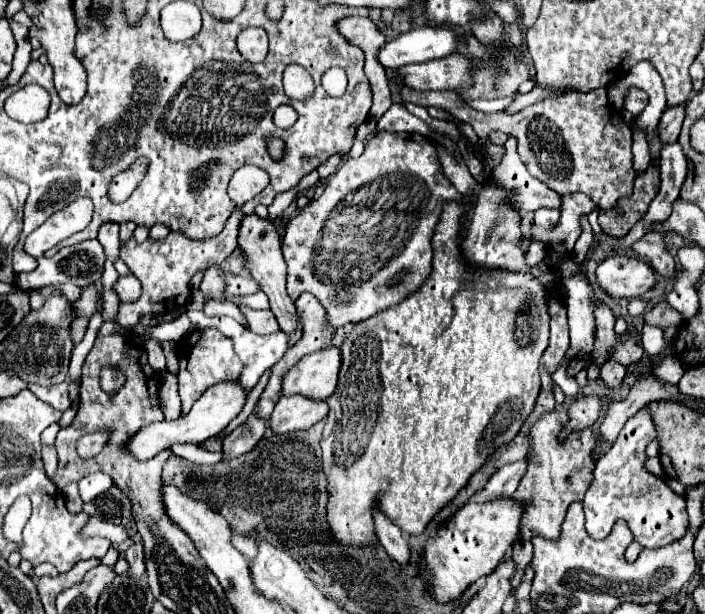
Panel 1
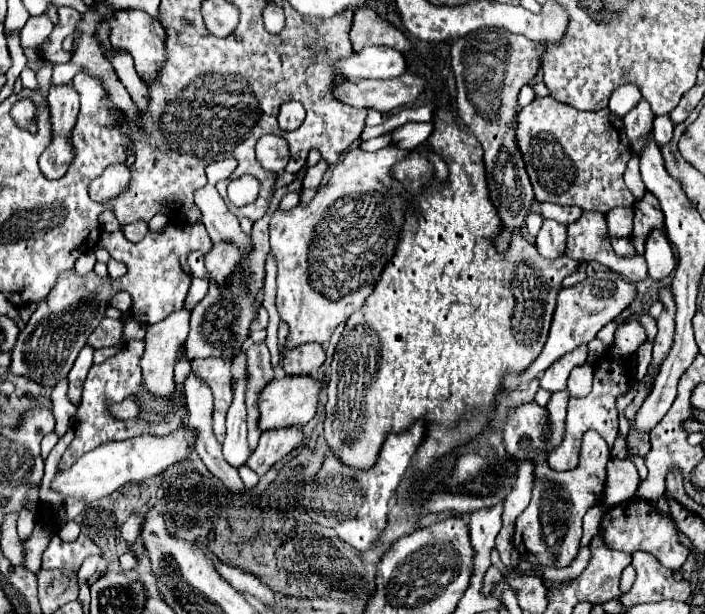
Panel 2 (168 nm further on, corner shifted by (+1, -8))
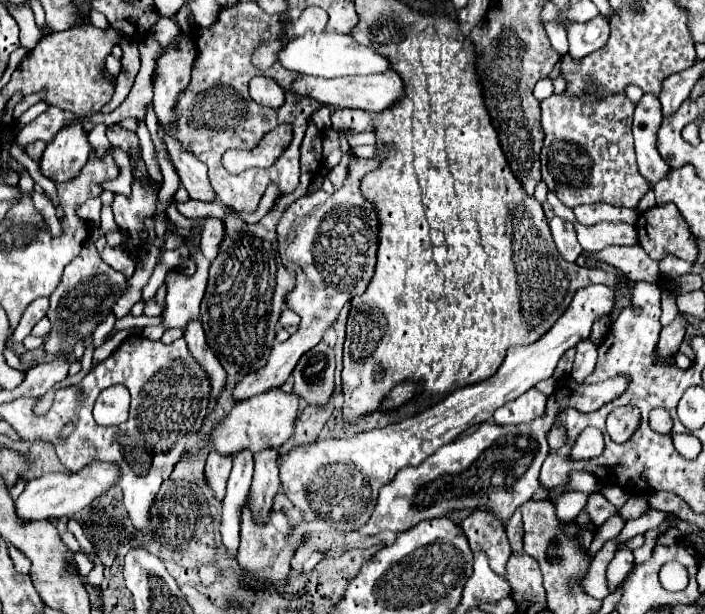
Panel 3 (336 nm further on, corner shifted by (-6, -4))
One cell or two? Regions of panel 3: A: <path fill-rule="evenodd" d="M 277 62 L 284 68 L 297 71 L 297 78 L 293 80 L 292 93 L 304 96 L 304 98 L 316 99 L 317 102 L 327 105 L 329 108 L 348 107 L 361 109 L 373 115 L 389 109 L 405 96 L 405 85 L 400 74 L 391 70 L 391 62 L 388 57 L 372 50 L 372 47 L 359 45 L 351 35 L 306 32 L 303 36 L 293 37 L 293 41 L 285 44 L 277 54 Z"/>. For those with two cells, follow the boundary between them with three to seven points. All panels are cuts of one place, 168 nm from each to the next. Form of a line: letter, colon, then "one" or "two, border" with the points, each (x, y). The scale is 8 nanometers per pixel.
A: two, border (390, 70), (329, 78), (310, 74), (298, 75)

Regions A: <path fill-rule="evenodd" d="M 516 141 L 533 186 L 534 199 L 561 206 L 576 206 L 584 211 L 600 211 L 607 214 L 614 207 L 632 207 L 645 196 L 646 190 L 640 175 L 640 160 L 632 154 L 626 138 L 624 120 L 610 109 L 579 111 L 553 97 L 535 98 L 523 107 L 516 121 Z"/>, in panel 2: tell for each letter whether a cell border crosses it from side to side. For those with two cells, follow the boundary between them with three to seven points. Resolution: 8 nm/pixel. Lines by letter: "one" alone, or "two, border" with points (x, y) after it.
A: two, border (633, 155), (626, 164), (623, 182), (635, 201)

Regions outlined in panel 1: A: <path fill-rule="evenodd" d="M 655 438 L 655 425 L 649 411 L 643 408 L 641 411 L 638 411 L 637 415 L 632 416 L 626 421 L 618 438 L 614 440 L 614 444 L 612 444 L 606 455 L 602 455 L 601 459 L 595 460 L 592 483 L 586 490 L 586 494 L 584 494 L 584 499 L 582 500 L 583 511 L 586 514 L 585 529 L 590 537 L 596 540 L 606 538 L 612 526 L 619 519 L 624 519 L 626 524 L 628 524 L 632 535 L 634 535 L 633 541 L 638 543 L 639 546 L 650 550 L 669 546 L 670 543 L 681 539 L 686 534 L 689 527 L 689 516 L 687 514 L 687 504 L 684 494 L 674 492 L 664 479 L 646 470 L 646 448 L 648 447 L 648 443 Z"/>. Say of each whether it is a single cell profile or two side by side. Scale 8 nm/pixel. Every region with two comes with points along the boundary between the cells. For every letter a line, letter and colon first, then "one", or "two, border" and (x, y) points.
A: one

